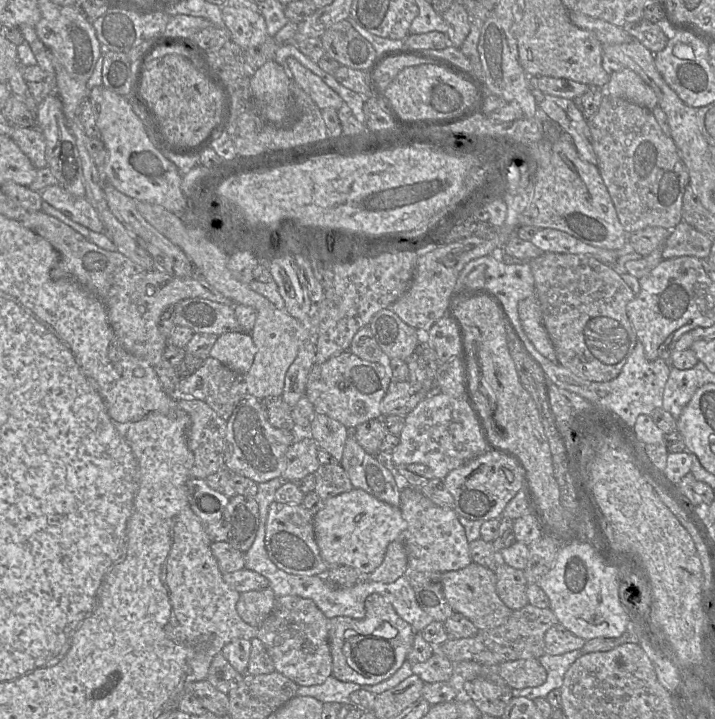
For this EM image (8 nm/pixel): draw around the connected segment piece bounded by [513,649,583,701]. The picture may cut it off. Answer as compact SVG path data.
M576 649L559 655L544 654L537 660L547 672L546 681L537 687L513 690L514 696L531 699L545 698L554 689L560 689L564 682L564 676L569 667L583 654L582 650Z

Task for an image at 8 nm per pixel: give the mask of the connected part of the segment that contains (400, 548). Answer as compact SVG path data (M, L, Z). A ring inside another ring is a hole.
M395 540L387 546L382 563L370 574L361 575L360 580L392 583L406 575L407 567L405 548L400 540Z

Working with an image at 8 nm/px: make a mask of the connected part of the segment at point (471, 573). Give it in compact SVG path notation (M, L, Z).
M473 561L463 569L444 572L442 584L444 596L452 610L468 618L479 630L502 625L513 611L503 603L497 593L494 571Z

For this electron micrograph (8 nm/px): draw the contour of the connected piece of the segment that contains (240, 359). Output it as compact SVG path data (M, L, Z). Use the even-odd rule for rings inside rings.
M228 332L218 336L210 356L230 368L246 374L253 364L256 346L249 332Z

